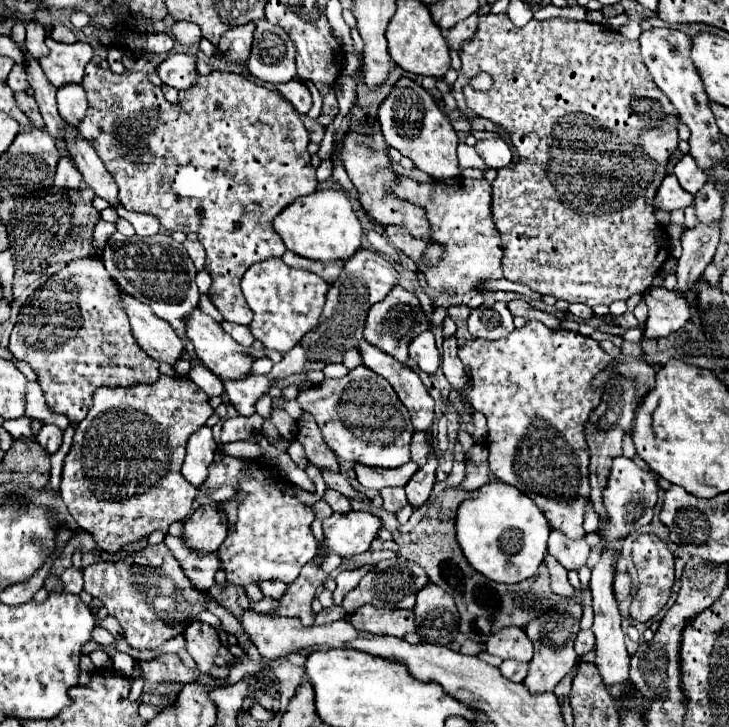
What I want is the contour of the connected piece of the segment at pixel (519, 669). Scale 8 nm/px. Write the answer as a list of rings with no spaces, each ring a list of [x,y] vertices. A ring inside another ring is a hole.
[[[504,661],[500,665],[500,671],[506,679],[514,681],[514,683],[522,683],[524,677],[528,675],[528,665],[522,665],[522,663],[514,663],[514,661]]]

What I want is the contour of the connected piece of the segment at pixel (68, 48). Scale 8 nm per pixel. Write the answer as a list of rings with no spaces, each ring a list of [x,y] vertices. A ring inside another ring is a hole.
[[[52,37],[46,39],[46,45],[50,53],[48,57],[40,59],[40,67],[44,69],[44,75],[48,77],[48,81],[54,87],[82,83],[84,67],[94,55],[92,45],[82,43],[82,41],[66,45],[66,43],[54,41]]]

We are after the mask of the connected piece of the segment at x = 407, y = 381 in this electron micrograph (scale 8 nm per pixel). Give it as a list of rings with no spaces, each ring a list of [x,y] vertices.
[[[366,341],[360,343],[360,353],[366,367],[390,381],[404,407],[410,411],[414,429],[424,431],[428,439],[434,439],[434,399],[426,391],[418,373],[394,357],[388,357],[388,353],[380,353],[380,349],[374,349],[374,345],[368,345]]]

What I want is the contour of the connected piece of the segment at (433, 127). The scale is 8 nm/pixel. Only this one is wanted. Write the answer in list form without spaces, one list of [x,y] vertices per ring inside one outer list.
[[[400,77],[392,87],[390,95],[378,107],[378,121],[382,125],[382,135],[392,149],[398,149],[402,155],[410,157],[418,169],[428,173],[434,179],[456,177],[458,159],[458,135],[450,125],[450,119],[438,109],[432,95],[418,83],[408,81],[410,77]]]

